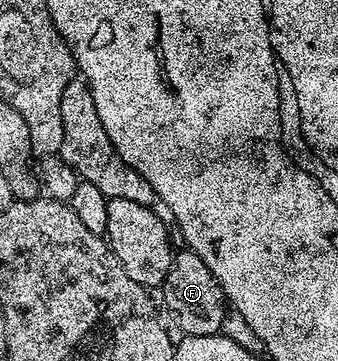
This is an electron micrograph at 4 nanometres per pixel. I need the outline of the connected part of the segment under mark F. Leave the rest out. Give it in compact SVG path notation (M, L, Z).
M184 247L175 254L168 277L162 286L164 305L176 316L176 325L181 334L190 336L214 336L224 328L226 318L226 302L224 292L214 279L210 267L198 259L191 249Z

